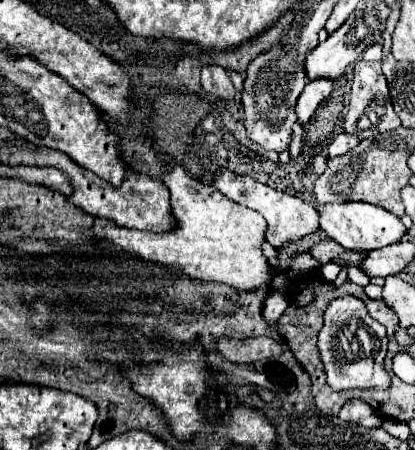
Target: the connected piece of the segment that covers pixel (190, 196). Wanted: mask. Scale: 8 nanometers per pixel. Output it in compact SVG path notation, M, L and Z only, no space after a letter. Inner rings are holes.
M183 166L161 174L161 182L171 192L171 216L175 220L169 232L141 232L137 228L125 228L109 218L95 216L91 232L99 242L109 242L121 250L135 252L143 260L167 264L179 268L191 278L215 280L229 284L235 290L259 290L267 282L269 262L261 252L265 240L265 218L245 206L231 202L217 188L203 184L191 176Z

